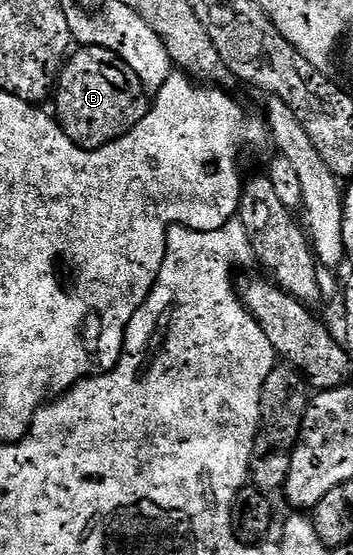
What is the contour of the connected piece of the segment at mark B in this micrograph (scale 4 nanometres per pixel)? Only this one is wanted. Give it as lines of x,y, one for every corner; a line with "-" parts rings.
82,45
63,63
53,90
54,102
53,114
65,136
90,151
128,134
145,120
153,105
147,87
121,56
103,47

